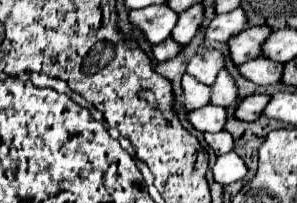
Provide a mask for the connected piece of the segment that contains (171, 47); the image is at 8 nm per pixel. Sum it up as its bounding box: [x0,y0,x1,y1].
[153,38,183,62]

